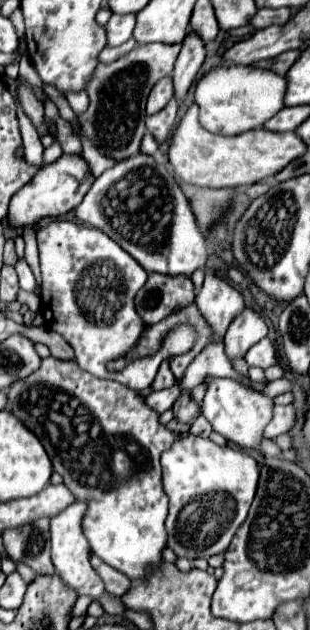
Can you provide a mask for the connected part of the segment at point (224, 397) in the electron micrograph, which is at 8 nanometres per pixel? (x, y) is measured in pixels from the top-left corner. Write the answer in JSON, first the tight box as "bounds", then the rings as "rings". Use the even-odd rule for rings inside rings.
{"bounds":[201,377,273,449],"rings":[[[205,377],[201,385],[205,385],[205,389],[207,389],[205,397],[201,401],[201,413],[213,425],[213,431],[221,433],[227,441],[233,441],[237,445],[259,449],[259,441],[263,439],[263,427],[269,423],[269,419],[273,415],[271,397],[251,391],[235,379]]]}

